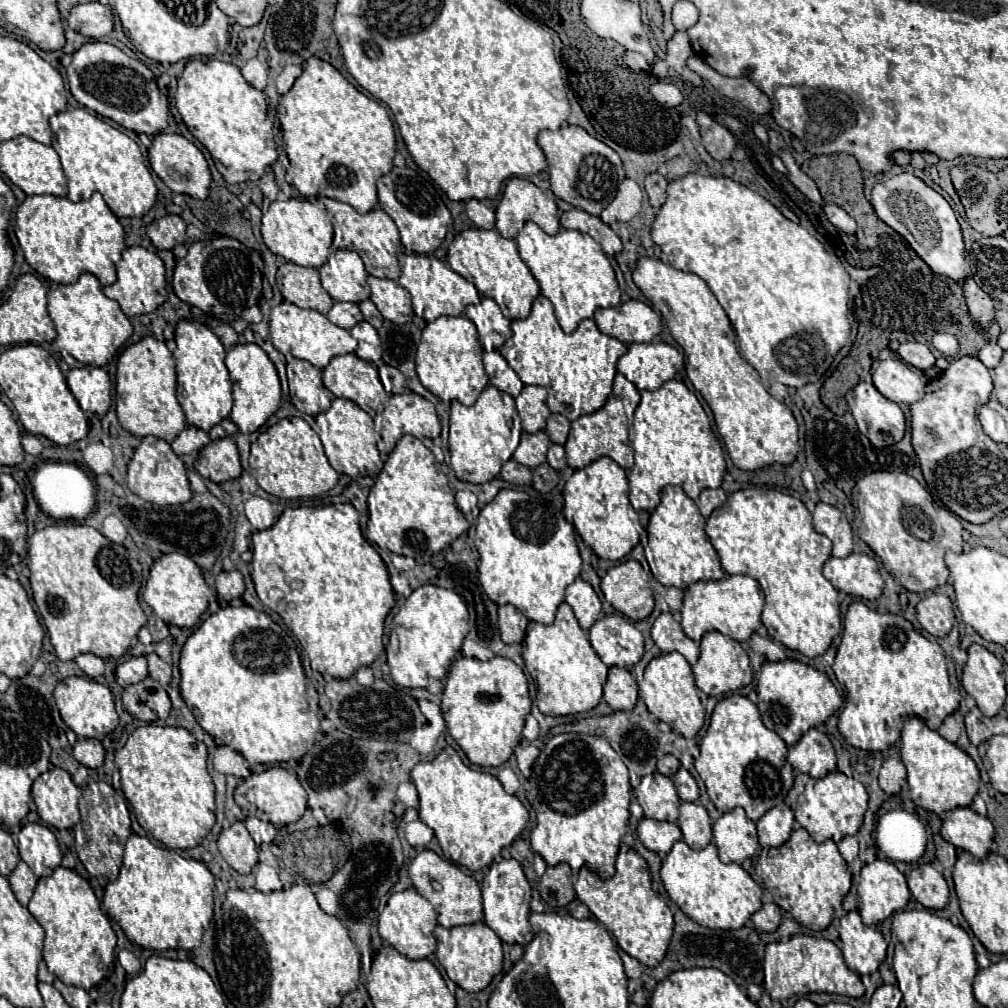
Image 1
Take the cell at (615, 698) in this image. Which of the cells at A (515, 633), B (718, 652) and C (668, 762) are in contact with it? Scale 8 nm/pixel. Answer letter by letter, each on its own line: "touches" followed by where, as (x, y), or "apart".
A: apart
B: apart
C: apart

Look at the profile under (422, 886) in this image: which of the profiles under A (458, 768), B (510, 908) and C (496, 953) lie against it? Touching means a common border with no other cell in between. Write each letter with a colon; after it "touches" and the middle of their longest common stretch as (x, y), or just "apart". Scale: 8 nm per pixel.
A: touches (449, 859)
B: touches (482, 901)
C: touches (459, 925)

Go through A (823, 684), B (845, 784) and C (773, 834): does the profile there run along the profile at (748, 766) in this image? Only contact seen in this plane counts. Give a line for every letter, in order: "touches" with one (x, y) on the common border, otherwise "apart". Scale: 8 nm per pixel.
A: touches (770, 728)
B: touches (790, 787)
C: touches (768, 810)

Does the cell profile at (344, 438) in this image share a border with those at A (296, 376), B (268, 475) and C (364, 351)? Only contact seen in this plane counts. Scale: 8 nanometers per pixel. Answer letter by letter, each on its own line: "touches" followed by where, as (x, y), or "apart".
A: touches (326, 409)
B: touches (325, 452)
C: apart

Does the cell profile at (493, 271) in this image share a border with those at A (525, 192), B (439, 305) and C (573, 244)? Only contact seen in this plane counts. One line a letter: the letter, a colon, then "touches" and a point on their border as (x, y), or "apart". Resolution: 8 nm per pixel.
A: touches (502, 235)
B: touches (464, 278)
C: touches (527, 266)

